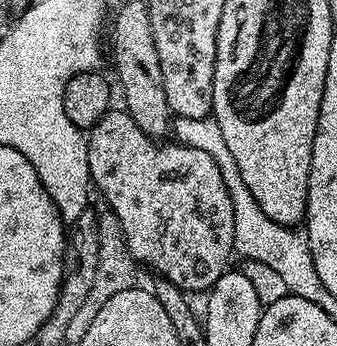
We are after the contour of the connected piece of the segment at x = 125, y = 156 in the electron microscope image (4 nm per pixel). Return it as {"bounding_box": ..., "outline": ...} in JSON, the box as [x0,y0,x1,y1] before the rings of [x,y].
{"bounding_box":[87,110,234,294],"outline":[[[110,110],[90,129],[87,129],[88,174],[91,183],[104,195],[107,207],[118,218],[124,241],[137,265],[153,268],[155,275],[178,286],[185,294],[207,293],[218,278],[229,271],[228,259],[234,256],[234,202],[222,182],[222,174],[206,154],[206,150],[191,148],[179,142],[157,143],[142,134],[123,110]]]}

